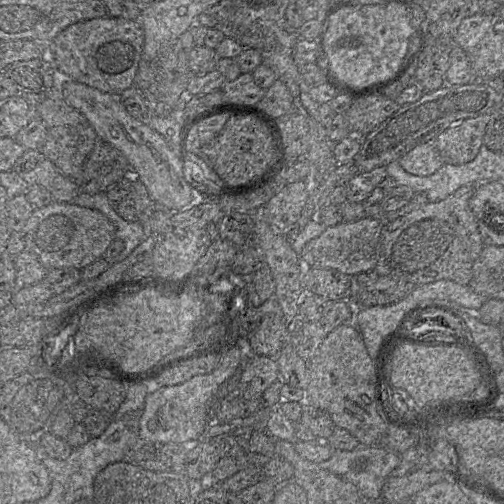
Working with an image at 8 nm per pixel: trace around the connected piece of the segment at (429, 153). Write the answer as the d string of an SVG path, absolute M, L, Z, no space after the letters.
M431 142L418 144L398 161L406 172L419 177L431 176L444 164Z

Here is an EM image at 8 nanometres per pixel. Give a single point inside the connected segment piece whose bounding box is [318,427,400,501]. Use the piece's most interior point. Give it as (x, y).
(366, 467)

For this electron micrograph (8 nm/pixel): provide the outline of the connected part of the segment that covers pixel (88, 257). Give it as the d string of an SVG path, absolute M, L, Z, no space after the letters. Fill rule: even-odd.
M52 201L47 206L35 208L24 229L25 250L33 252L47 269L82 269L102 258L116 238L115 226L101 212L73 203Z

